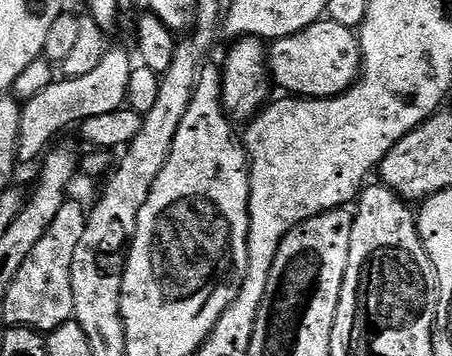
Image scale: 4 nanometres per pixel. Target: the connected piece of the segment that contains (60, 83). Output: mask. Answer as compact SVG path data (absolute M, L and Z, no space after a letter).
M109 48L105 50L101 63L87 75L78 79L61 78L53 80L45 91L36 95L21 106L19 119L18 145L16 147L17 160L30 163L45 152L44 147L70 125L77 126L86 119L97 118L98 115L113 113L123 108L127 102L129 79L134 68L131 54L122 49Z

